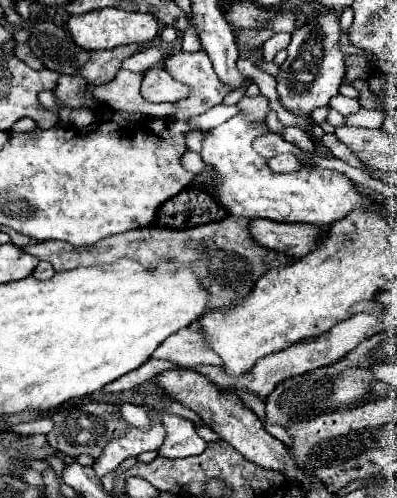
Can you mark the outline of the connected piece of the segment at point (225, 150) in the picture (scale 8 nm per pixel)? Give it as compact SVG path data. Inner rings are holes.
M239 112L225 124L209 130L203 138L201 158L207 166L195 174L193 184L197 188L209 188L217 202L233 216L243 218L267 218L275 222L307 222L307 224L331 224L341 220L345 212L361 208L365 204L377 204L375 200L359 194L353 182L335 170L323 170L313 166L301 166L297 172L277 174L267 166L267 160L253 150L253 140L261 134L269 134L265 122L251 122L245 112Z

